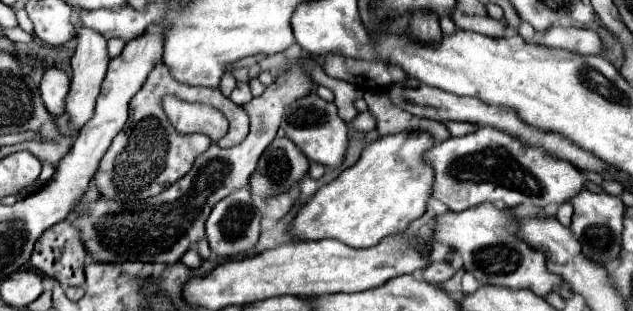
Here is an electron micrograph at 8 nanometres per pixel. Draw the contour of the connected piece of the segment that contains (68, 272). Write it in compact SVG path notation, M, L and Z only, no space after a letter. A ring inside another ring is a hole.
M60 221L56 225L52 225L50 229L46 229L42 233L42 237L36 241L34 251L32 251L32 259L30 263L46 273L48 277L60 281L66 287L82 287L84 285L84 263L86 263L86 249L84 243L80 241L80 231L72 225L72 221Z

